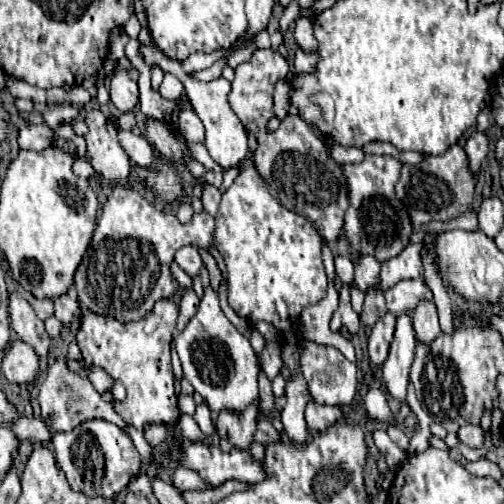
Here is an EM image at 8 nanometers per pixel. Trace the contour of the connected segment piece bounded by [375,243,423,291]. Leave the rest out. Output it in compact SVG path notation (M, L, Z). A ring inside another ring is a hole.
M421 243L409 245L405 247L405 251L401 251L401 255L397 255L397 259L389 259L389 263L383 263L379 273L379 285L375 289L387 291L389 287L393 287L393 283L399 283L401 279L421 277L423 265L419 259L419 251L421 251Z

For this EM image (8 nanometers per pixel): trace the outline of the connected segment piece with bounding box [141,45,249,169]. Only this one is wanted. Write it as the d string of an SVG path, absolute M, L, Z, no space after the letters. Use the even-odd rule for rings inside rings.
M141 45L141 55L145 57L145 61L149 65L159 65L163 71L175 73L183 81L185 93L187 93L187 97L189 97L189 101L193 105L193 111L199 115L199 119L205 125L205 147L207 147L209 155L221 167L229 169L229 167L235 167L239 161L247 159L247 153L249 153L249 147L247 147L247 131L245 131L245 127L241 125L241 121L237 119L237 115L233 113L233 109L227 103L227 95L231 91L231 83L225 77L219 77L219 79L213 79L213 81L207 81L207 83L197 81L197 79L193 79L191 75L187 75L183 71L183 67L181 67L181 63L177 59L169 59L157 47L145 47L145 45Z

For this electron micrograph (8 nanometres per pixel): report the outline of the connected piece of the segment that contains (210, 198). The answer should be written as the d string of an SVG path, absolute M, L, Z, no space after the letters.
M207 187L203 189L203 205L205 205L205 211L209 215L217 215L217 209L219 209L219 201L221 201L221 191L217 187Z

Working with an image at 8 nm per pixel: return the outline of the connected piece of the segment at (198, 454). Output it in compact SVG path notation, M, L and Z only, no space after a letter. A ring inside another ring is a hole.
M185 443L183 449L171 451L171 455L187 469L201 473L211 487L219 487L227 479L247 483L259 483L265 479L265 467L261 467L261 461L253 459L247 451L231 449L231 453L223 453L219 447L205 443Z

